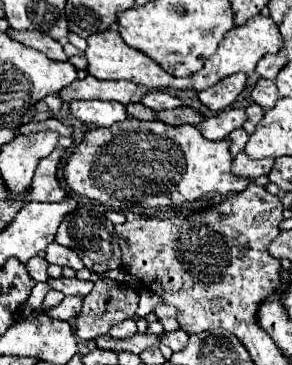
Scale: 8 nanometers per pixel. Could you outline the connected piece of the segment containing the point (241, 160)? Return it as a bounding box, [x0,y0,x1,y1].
[232,152,274,180]

